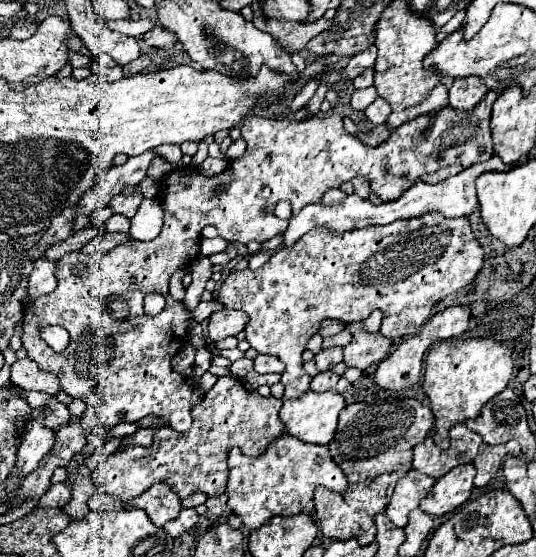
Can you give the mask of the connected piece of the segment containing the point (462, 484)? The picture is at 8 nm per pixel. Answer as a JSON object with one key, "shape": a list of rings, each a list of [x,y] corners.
{"shape":[[[463,464],[453,468],[449,474],[445,474],[435,482],[431,494],[421,500],[419,508],[429,516],[443,516],[459,508],[471,496],[473,478],[475,478],[473,464]]]}

